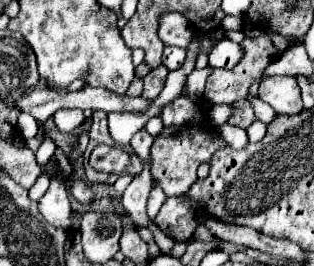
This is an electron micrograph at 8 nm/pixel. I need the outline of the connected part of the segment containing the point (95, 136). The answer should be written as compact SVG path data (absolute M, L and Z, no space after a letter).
M94 111L94 115L92 115L92 129L90 129L88 135L90 135L90 143L88 143L86 151L92 151L100 143L110 145L110 133L108 133L108 127L106 127L106 113Z

